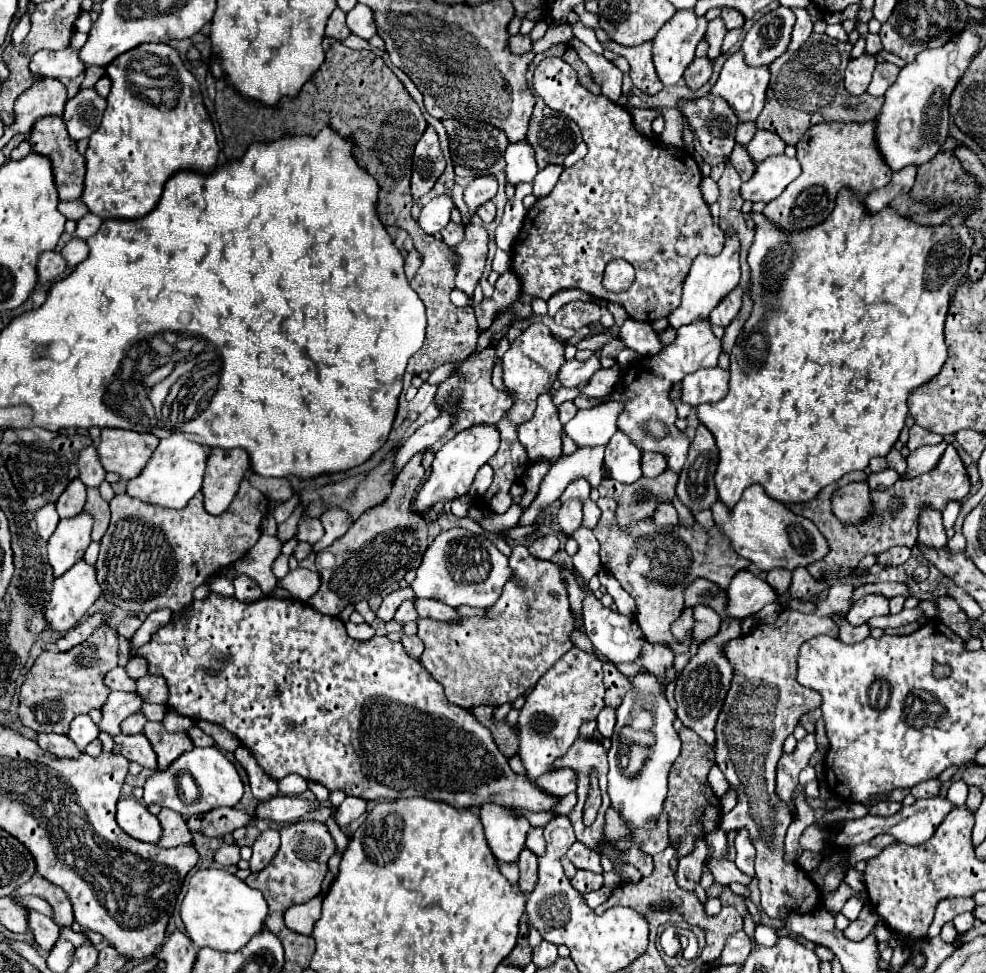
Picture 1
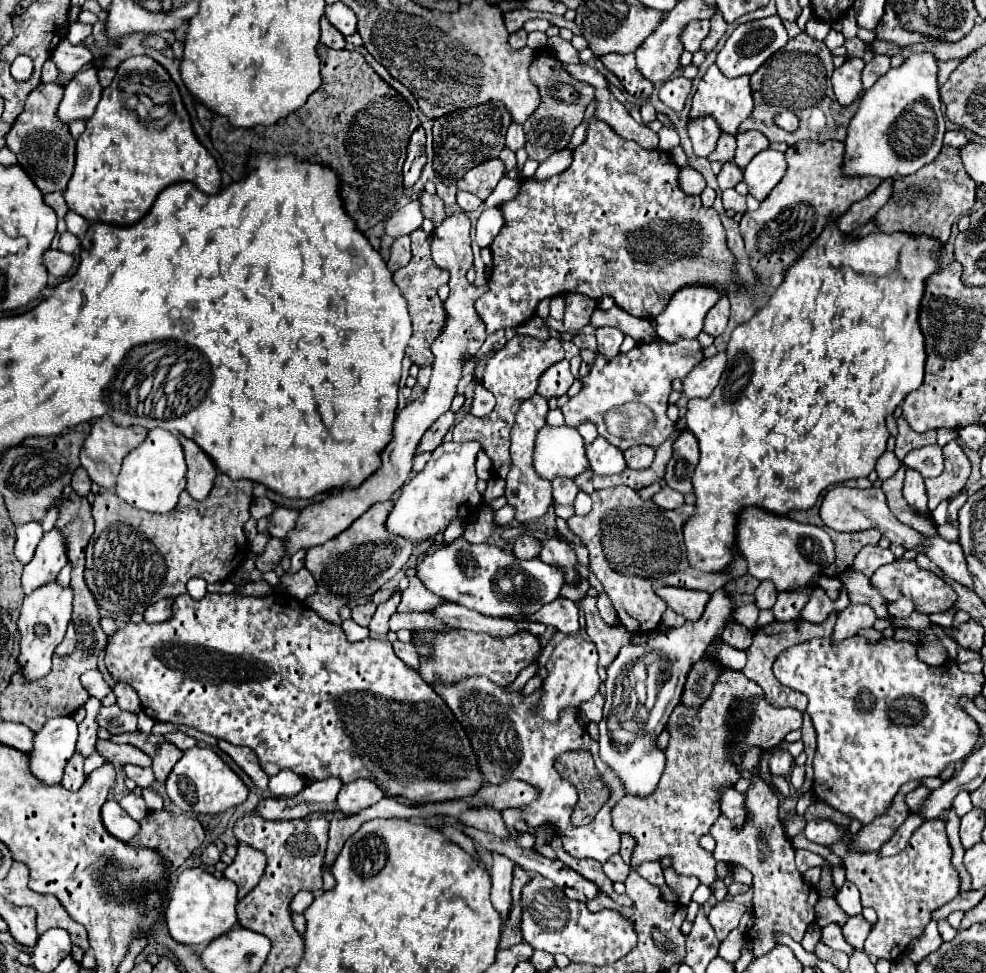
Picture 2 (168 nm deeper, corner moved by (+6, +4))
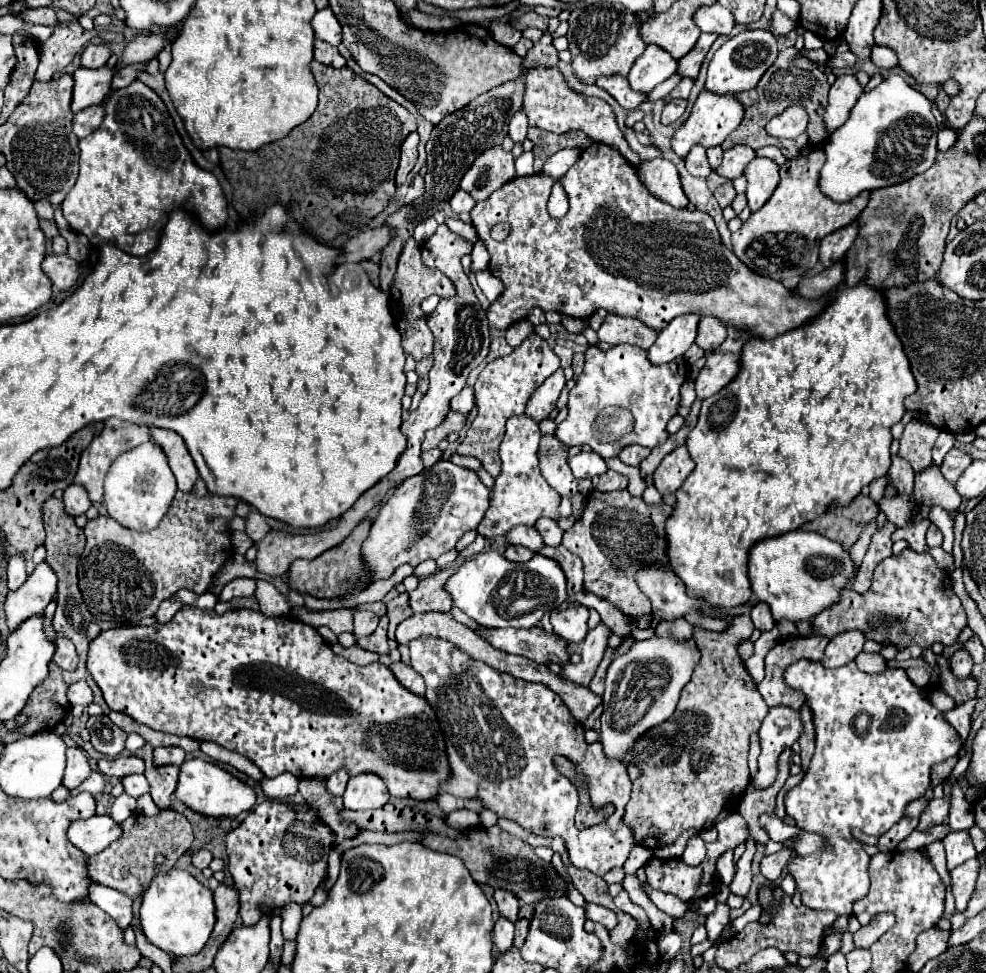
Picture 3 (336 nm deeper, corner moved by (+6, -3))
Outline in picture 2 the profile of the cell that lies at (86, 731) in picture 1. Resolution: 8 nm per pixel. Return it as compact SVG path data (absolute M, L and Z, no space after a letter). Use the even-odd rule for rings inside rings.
M72 716L52 718L36 734L36 746L30 752L32 772L44 784L56 784L62 780L64 766L76 752L78 724Z

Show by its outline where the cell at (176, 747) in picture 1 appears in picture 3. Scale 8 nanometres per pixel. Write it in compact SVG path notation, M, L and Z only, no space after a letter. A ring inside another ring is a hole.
M144 745L142 749L134 751L144 763L146 763L146 779L150 783L150 795L158 809L172 809L172 793L178 783L178 773L180 767L174 765L164 765L160 769L152 769L152 745Z

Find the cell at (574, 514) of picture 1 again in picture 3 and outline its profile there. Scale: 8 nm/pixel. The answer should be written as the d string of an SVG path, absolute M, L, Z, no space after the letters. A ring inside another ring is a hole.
M542 435L538 459L542 477L548 485L552 485L552 489L556 489L562 497L572 497L578 493L578 483L568 467L568 447L562 445L556 435Z

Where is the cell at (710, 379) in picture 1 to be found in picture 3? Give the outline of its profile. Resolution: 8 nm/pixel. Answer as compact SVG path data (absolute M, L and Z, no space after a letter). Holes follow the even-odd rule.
M710 353L706 365L702 367L696 379L696 393L700 399L706 399L720 389L724 389L740 373L740 355L734 353Z

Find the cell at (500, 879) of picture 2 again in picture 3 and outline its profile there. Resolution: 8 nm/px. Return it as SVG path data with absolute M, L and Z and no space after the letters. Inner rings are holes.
M498 917L494 925L494 945L502 953L506 953L512 947L512 937L514 937L514 923L508 923L502 917Z

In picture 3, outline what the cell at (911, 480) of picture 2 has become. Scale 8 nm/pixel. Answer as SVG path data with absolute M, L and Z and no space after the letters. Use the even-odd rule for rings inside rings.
M894 455L888 477L890 477L890 483L896 487L896 491L900 495L912 495L914 473L912 473L912 467L908 465L906 459L902 459L900 455Z

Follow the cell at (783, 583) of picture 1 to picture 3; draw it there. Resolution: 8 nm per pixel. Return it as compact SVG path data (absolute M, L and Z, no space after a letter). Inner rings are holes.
M758 603L752 607L750 611L750 617L754 621L754 627L758 631L770 631L774 627L774 621L772 621L772 613L768 613L768 605L764 603Z

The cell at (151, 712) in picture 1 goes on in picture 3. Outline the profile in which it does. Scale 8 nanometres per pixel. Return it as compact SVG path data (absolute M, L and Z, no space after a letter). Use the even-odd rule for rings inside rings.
M106 715L90 717L86 729L90 731L90 743L96 751L108 757L116 757L120 751L124 751L126 733L122 729L116 729L116 725L112 725Z

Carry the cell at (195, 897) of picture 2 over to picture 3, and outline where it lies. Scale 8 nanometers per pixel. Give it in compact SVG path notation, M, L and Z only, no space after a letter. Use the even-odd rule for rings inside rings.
M172 867L166 873L160 871L142 897L140 921L146 939L158 949L176 957L196 955L206 945L212 933L212 925L216 923L212 891L184 869Z

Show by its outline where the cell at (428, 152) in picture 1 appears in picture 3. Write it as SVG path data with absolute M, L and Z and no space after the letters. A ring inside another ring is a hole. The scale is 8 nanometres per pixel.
M410 133L404 143L402 143L402 149L400 149L400 165L398 165L398 171L396 171L396 185L402 185L408 177L408 173L412 171L416 159L418 159L418 133Z

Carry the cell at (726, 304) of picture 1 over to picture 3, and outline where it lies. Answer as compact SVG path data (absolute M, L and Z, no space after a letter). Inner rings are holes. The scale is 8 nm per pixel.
M702 317L698 323L698 337L696 337L696 345L700 349L704 349L706 353L716 351L726 339L726 327L722 321L716 321L714 317Z

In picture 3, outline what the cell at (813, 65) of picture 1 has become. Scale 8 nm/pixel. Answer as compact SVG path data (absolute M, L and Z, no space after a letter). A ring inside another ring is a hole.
M790 47L786 51L780 51L776 61L768 69L768 73L764 73L764 77L760 79L760 85L756 89L752 89L750 93L738 93L736 95L736 99L744 105L744 121L738 125L738 129L734 133L730 133L726 137L726 141L720 147L726 151L726 149L732 149L734 145L748 145L756 151L760 147L774 145L784 153L786 159L792 159L792 157L796 157L796 153L800 153L806 147L822 145L828 139L828 135L824 135L824 125L822 125L824 105L828 101L828 89L830 89L830 85L826 81L824 67L812 65L812 61L808 61L808 57L800 55L800 51L794 49L794 47ZM788 105L804 105L806 107L806 111L810 115L810 121L808 121L808 127L806 127L804 135L800 135L796 139L790 139L790 141L770 137L764 129L766 123L772 117L780 115Z

